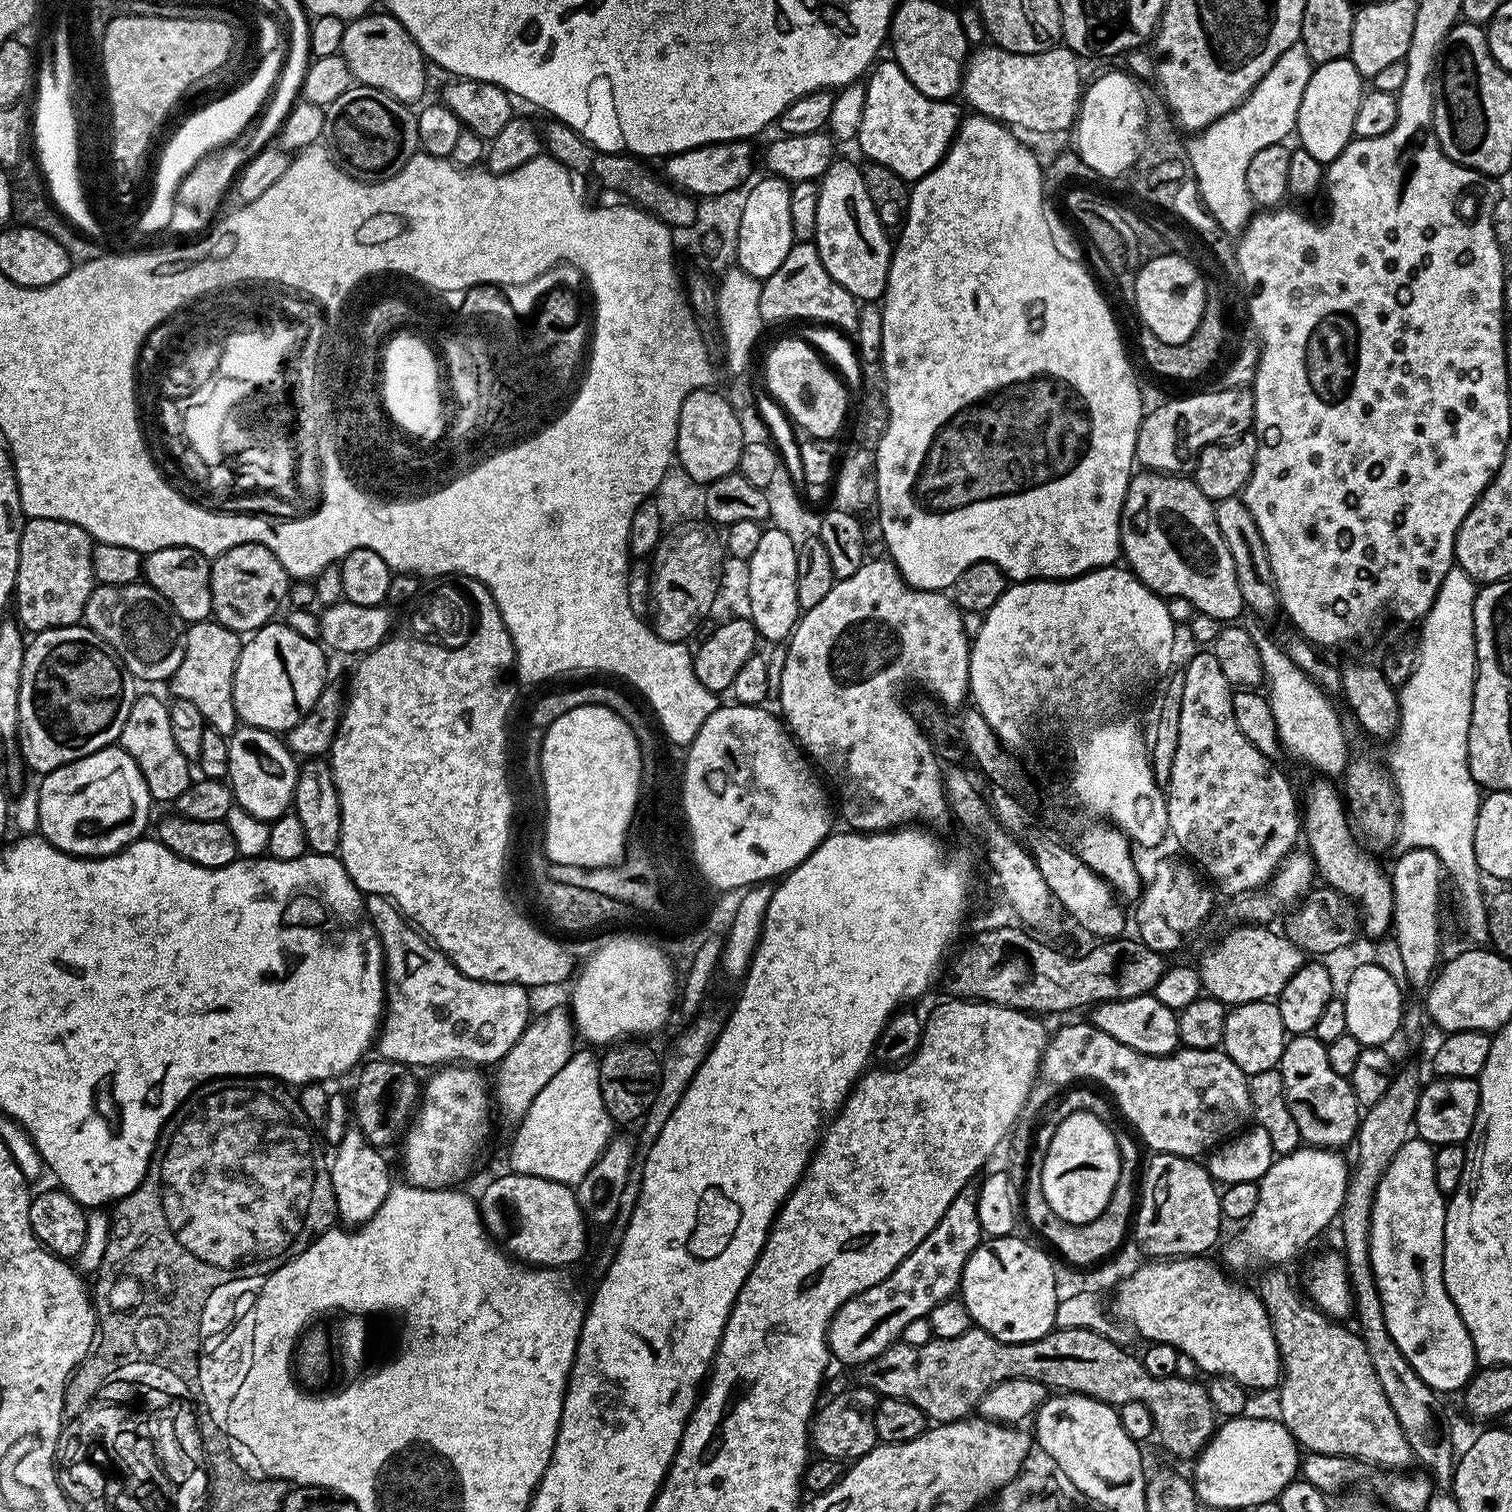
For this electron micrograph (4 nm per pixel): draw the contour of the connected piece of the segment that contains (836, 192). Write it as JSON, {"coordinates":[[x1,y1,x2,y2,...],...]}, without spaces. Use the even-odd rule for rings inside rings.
{"coordinates":[[837,158,833,160,832,164,826,170,826,174,821,176,819,181,820,193,818,194,818,230,816,231,816,252,822,258,822,266,826,266,826,270,830,274,830,278,834,278,834,282,838,282,838,286,842,286,851,296,856,297,860,302,876,302,881,299,888,285,888,271,890,270,890,262,892,261,893,245,888,244,889,233,884,227,884,223,878,218,878,214,874,210,874,202,870,202,870,194,866,194,866,182,864,181,864,174,861,165,858,163,851,164,848,160]]}

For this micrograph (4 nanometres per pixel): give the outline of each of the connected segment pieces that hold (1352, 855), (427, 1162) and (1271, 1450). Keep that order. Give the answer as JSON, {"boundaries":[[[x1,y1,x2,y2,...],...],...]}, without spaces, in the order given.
{"boundaries":[[[1316,778,1308,788,1308,797,1302,800,1302,832,1308,836,1307,851,1310,853,1315,871,1318,873,1327,887,1347,896,1349,901,1358,909,1358,924,1368,936,1384,938,1389,935,1393,927,1392,915,1394,914,1394,894,1392,893,1392,882,1389,873,1375,860,1371,851,1360,849,1361,841,1354,835,1353,827,1349,821,1349,809,1346,807,1345,797,1341,789,1331,784,1331,779]],[[440,1066,431,1073,432,1076,428,1081,423,1081,418,1103,412,1113,412,1118,408,1122,408,1127,403,1129,402,1144,404,1140,404,1149,401,1150,400,1156,404,1159,404,1176,409,1185,413,1188,447,1188,449,1186,459,1185,459,1180,464,1180,468,1176,468,1171,476,1164,476,1159,480,1156,480,1151,484,1148,484,1143,488,1140,488,1135,492,1132,492,1116,494,1120,494,1100,490,1095,490,1084,484,1081,484,1076,479,1067,476,1066]],[[1252,1414,1228,1418,1213,1431,1202,1451,1195,1457,1194,1483,1197,1497,1212,1508,1248,1508,1254,1510,1260,1504,1271,1504,1285,1487,1297,1479,1302,1468,1302,1452,1295,1437,1279,1419,1255,1420]]]}

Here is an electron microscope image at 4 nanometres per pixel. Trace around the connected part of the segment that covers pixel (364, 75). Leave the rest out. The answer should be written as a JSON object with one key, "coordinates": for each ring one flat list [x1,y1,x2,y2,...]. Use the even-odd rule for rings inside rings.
{"coordinates":[[383,10,373,11,367,16,360,16,357,20,349,20,344,25,339,55,343,56,346,66,350,66,350,74,357,85,374,90,382,90,390,94,395,100,412,106,415,100,423,101,426,96,426,57,424,51,410,38,406,26,398,22]]}

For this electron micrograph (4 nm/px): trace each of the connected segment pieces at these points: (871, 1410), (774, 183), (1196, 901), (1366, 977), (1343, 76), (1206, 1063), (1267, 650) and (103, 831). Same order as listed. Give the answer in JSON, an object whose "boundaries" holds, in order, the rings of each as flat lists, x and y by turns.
{"boundaries":[[[855,1387,838,1393,833,1400,825,1399,819,1405,810,1425,810,1444,815,1451,816,1448,820,1451,817,1453,821,1457,841,1462,855,1462,878,1443,875,1432,878,1393,875,1388]],[[765,175,765,180,755,181,742,211,742,222,738,228,735,263,746,274,758,281,767,280,790,254,794,243,790,226,790,184,778,176]],[[1164,860,1157,866,1156,873,1149,884,1147,881,1139,897,1140,905,1136,908,1135,935,1146,946,1150,946,1150,950,1161,954,1174,951,1212,912,1213,889,1205,883,1201,873,1191,863,1180,860]],[[1374,962,1360,964,1349,974,1348,985,1344,988,1342,999,1346,1006,1347,1035,1353,1036,1361,1046,1387,1045,1389,1043,1387,1040,1392,1035,1397,1035,1401,1031,1401,1020,1404,1019,1406,1001,1405,993,1402,991,1398,982,1394,978,1390,978,1389,974,1386,974,1385,970,1382,970,1381,966,1378,966]],[[1347,58,1317,64,1310,74,1310,82,1306,82,1306,90,1302,93,1302,106,1298,106,1298,122,1296,123,1295,135,1300,136,1299,147,1304,148,1318,158,1322,165,1329,165,1338,154,1344,152,1344,147,1354,138,1354,117,1358,114,1358,102,1362,102,1366,91,1365,77,1358,74,1358,66]],[[1090,1022,1068,1024,1065,1028,1058,1029,1053,1036,1051,1033,1044,1046,1039,1071,1043,1079,1045,1076,1056,1084,1071,1085,1073,1082,1097,1080,1101,1089,1108,1088,1104,1090,1114,1101,1119,1115,1123,1119,1125,1116,1133,1124,1131,1127,1135,1135,1145,1145,1148,1143,1153,1148,1151,1151,1156,1154,1165,1152,1175,1156,1203,1157,1221,1142,1239,1133,1252,1120,1248,1076,1220,1048,1198,1050,1181,1047,1169,1056,1147,1056,1130,1050,1130,1046,1122,1046,1118,1038,1110,1038,1110,1034,1098,1030]],[[1258,630,1252,632,1254,642,1258,646,1258,654,1262,658,1262,666,1266,680,1266,695,1268,704,1272,707,1274,720,1276,722,1276,734,1281,745,1284,744,1300,760,1305,760,1312,768,1317,768,1317,773,1332,774,1339,773,1342,766,1347,765,1350,760,1348,754,1348,736,1344,733,1344,724,1340,721,1340,712,1332,705,1333,697,1320,688,1310,676,1302,671,1298,665,1287,657,1283,647,1275,644,1264,632]],[[103,748,86,758,78,758,66,766,56,768,53,772,43,773,41,780,44,781,38,784,38,832,59,852,68,852,71,856,113,856,147,833,144,831,148,828,148,815,152,812,154,801,142,778,142,770,138,770,134,758,130,758,124,748]]]}

